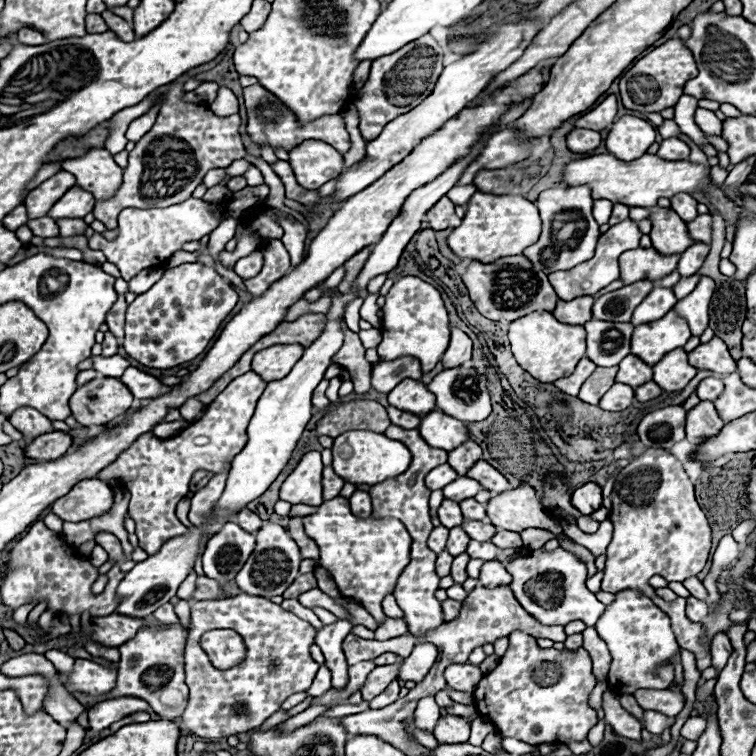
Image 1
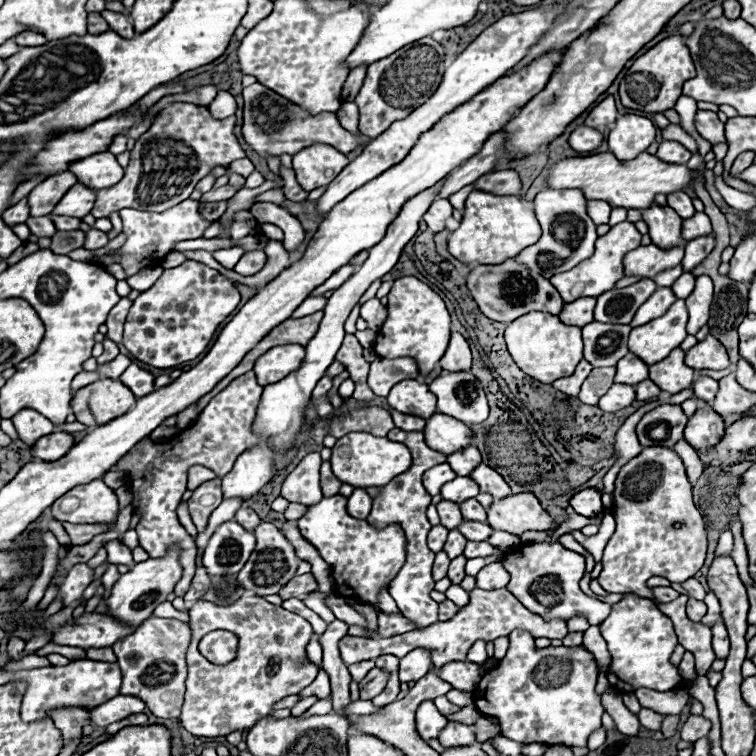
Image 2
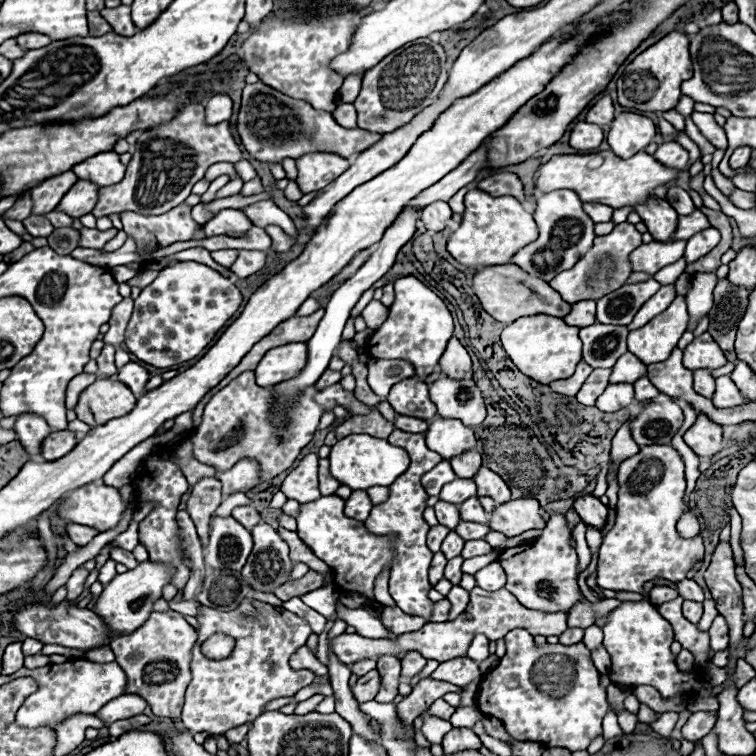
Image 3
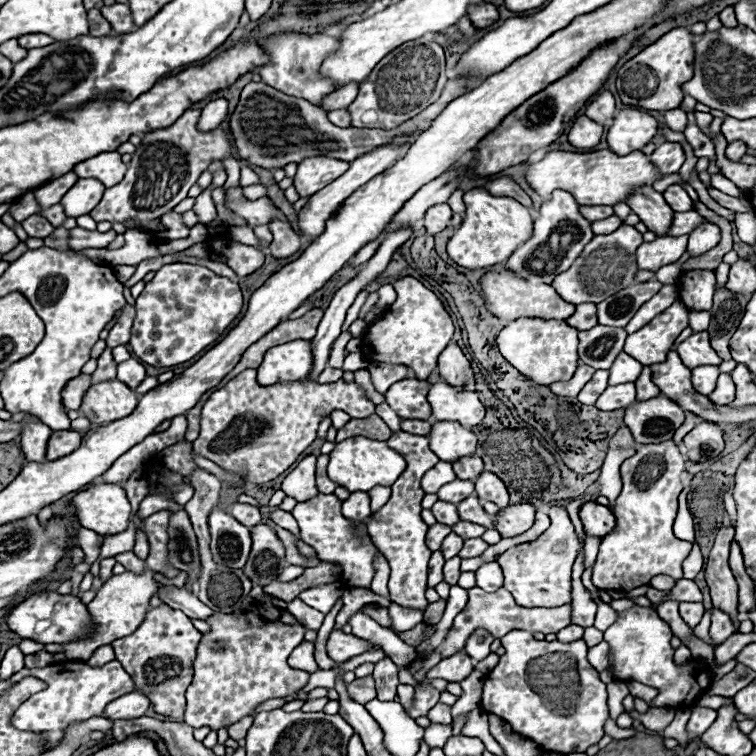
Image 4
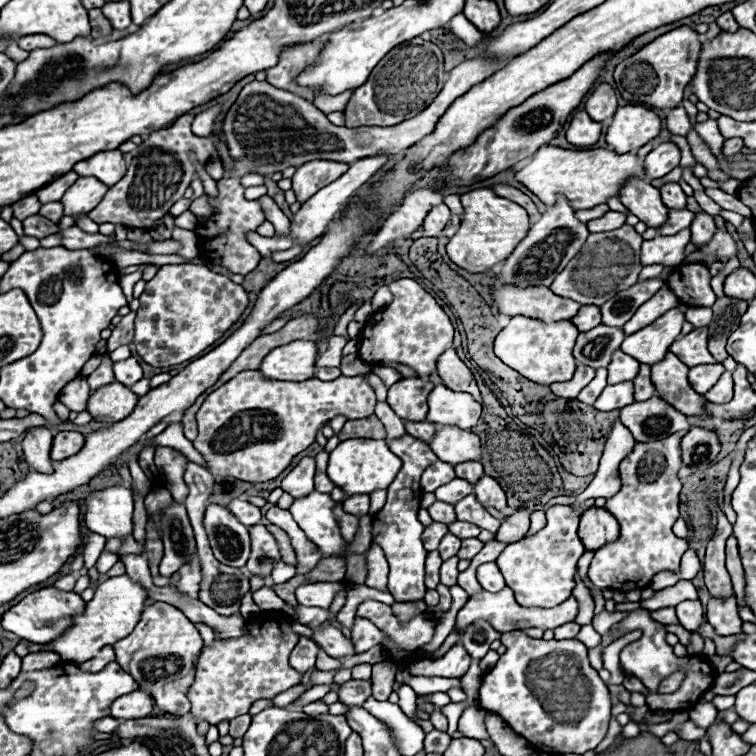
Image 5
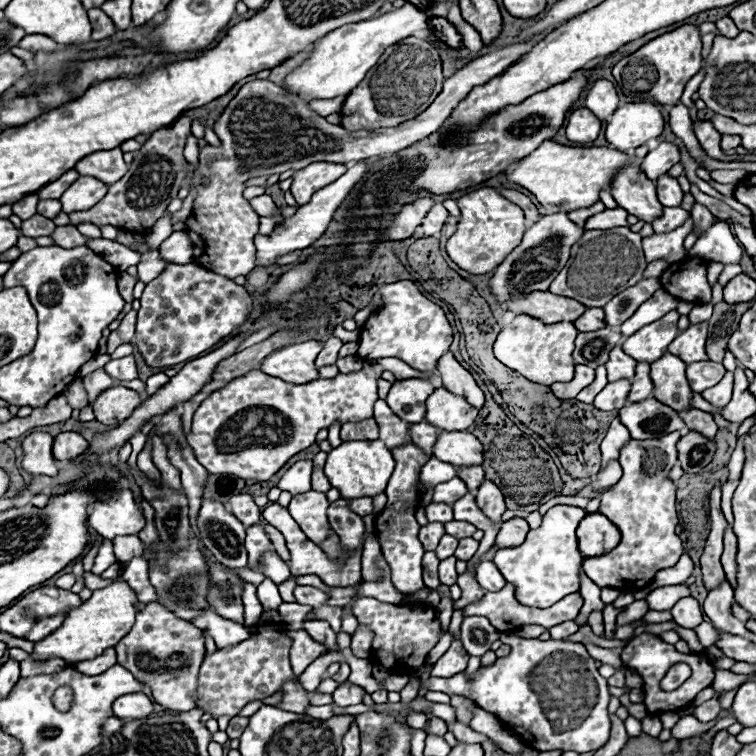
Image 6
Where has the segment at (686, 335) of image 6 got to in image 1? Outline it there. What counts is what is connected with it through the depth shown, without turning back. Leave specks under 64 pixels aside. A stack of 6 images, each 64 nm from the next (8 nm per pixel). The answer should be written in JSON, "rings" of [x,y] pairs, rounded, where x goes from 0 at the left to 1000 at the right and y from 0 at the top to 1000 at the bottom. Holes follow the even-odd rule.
{"rings":[[[947,444],[937,455],[926,455],[921,463],[915,463],[910,476],[923,489],[942,489],[958,497],[974,489],[974,479],[963,468],[963,458]]]}

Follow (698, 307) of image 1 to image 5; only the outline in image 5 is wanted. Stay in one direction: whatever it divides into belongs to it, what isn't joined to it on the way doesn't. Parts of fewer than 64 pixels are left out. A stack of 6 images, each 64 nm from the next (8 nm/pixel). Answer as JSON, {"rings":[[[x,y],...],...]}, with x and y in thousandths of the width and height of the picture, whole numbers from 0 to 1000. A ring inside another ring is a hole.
{"rings":[[[910,349],[910,352],[897,352],[886,368],[884,368],[884,378],[889,381],[889,386],[899,394],[902,402],[907,405],[942,405],[947,392],[939,381],[939,360],[934,352],[929,349]]]}

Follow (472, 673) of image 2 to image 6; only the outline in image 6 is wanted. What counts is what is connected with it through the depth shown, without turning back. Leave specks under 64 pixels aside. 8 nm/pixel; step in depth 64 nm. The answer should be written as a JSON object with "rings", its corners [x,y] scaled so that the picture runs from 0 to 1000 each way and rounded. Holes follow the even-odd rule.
{"rings":[[[601,847],[593,857],[593,862],[571,881],[569,886],[569,894],[579,894],[579,897],[595,897],[606,889],[614,889],[616,886],[616,878],[619,878],[619,862],[614,860],[611,849],[608,847]]]}

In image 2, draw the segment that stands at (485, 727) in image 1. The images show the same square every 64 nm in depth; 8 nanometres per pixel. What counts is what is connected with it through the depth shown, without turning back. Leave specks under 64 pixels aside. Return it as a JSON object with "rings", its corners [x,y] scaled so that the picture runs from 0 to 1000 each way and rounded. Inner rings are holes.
{"rings":[[[638,947],[630,958],[627,958],[627,971],[630,971],[630,981],[638,984],[640,979],[646,976],[653,976],[653,974],[661,974],[661,963],[659,963],[659,955],[648,947]]]}

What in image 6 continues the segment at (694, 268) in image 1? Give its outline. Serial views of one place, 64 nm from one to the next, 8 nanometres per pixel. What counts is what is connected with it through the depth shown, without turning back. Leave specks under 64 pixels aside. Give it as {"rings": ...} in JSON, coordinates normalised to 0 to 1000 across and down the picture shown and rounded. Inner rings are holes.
{"rings":[[[918,270],[913,283],[915,283],[915,291],[918,291],[918,307],[923,307],[923,312],[934,310],[934,304],[942,299],[944,286],[929,270]]]}

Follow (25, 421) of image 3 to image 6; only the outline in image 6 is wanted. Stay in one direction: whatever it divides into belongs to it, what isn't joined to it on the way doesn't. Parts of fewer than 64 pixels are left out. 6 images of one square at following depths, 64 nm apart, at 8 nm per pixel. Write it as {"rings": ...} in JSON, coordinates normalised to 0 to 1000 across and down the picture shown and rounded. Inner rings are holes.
{"rings":[[[42,571],[32,579],[29,619],[42,630],[74,630],[77,614],[69,603],[69,577],[63,571]]]}

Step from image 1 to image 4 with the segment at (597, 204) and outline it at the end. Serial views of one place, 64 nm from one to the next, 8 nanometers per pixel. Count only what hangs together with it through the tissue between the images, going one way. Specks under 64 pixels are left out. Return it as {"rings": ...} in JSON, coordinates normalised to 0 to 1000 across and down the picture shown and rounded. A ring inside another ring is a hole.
{"rings":[[[767,272],[767,275],[770,275],[770,286],[775,286],[775,291],[780,291],[780,294],[799,291],[799,288],[804,288],[807,283],[812,283],[810,275],[796,275],[796,272],[780,272],[780,275]]]}

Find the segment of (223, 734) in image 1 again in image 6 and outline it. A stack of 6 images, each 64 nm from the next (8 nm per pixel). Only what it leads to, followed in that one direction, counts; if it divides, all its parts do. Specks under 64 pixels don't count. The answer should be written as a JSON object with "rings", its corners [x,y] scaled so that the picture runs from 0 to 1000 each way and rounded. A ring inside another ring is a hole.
{"rings":[[[339,828],[328,847],[272,865],[262,892],[259,937],[275,942],[280,950],[291,950],[291,947],[307,950],[315,947],[315,942],[328,929],[365,918],[376,907],[376,902],[392,897],[381,873],[384,849],[386,844],[378,841],[370,828],[368,831]]]}

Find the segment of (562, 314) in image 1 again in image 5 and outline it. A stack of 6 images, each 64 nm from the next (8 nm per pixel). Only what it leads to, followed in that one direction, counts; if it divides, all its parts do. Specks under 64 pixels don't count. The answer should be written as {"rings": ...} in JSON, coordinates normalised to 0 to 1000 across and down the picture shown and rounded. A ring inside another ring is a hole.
{"rings":[[[767,405],[765,415],[759,421],[754,421],[754,426],[767,437],[767,439],[778,439],[780,434],[791,431],[796,423],[794,423],[794,413],[791,413],[791,405]]]}

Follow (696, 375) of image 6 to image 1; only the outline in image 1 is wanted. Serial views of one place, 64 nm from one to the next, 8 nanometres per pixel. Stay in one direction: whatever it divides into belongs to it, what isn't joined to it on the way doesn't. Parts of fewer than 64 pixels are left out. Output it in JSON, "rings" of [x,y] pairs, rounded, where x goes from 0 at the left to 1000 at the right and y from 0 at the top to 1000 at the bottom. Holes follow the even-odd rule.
{"rings":[[[944,497],[931,500],[931,503],[923,508],[923,513],[921,513],[923,526],[926,526],[926,529],[939,529],[939,532],[944,532],[944,529],[955,521],[955,516],[958,516],[955,500],[944,500]]]}

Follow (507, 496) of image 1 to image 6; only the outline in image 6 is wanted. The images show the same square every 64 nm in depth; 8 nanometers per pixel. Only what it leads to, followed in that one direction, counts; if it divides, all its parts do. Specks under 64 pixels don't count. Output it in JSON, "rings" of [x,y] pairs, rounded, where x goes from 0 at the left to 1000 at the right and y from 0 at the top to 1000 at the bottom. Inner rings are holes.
{"rings":[[[677,685],[672,690],[664,690],[653,720],[659,725],[672,725],[672,722],[680,722],[680,720],[690,720],[698,701],[701,698],[698,698],[698,690],[693,685]]]}

